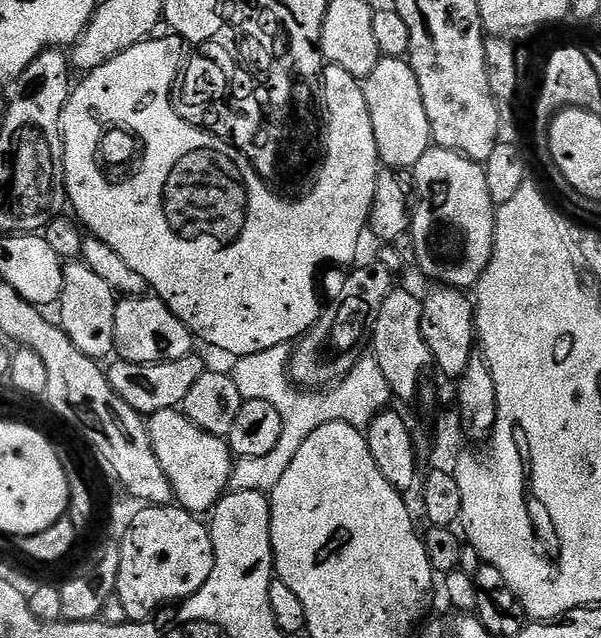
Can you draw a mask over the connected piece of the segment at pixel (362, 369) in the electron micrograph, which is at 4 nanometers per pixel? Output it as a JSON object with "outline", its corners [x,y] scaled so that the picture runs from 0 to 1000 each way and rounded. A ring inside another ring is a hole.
{"outline":[[[478,542],[441,545],[441,552],[411,555],[389,569],[388,591],[406,627],[448,627],[468,646],[468,690],[461,702],[443,715],[391,718],[384,734],[384,768],[436,768],[449,771],[474,746],[474,734],[488,727],[488,715],[501,696],[527,671],[544,661],[572,661],[582,668],[609,671],[637,643],[646,641],[654,619],[622,558],[592,566],[584,578],[542,614],[501,614],[481,591],[481,549]]]}

